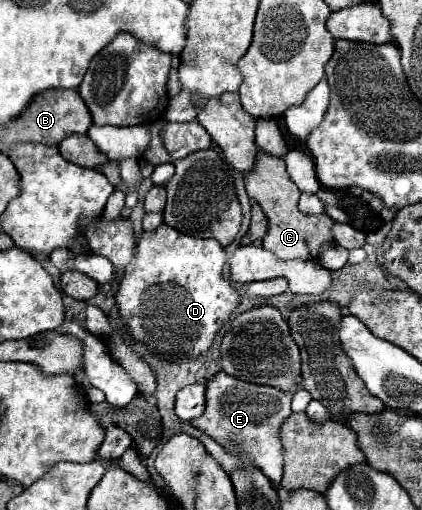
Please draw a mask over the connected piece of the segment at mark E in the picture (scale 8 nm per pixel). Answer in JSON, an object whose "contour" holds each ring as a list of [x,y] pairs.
{"contour":[[[219,371],[207,381],[205,393],[205,413],[191,421],[191,425],[215,439],[221,447],[231,449],[233,445],[241,447],[243,457],[257,465],[273,483],[281,483],[283,475],[283,445],[279,439],[279,431],[283,421],[291,415],[291,397],[299,389],[295,385],[293,391],[279,391],[275,387],[253,385],[235,377],[229,377],[225,371]]]}

